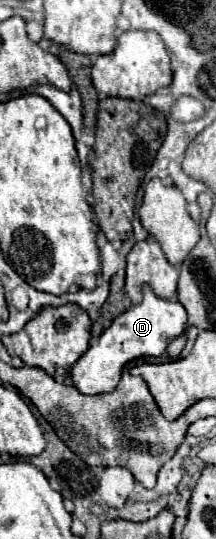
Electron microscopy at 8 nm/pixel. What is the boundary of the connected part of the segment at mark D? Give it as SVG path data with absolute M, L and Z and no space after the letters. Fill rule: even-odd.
M148 285L142 287L142 293L142 303L118 315L112 325L100 335L100 339L92 343L90 349L72 367L72 381L80 393L98 395L114 391L120 381L120 373L128 361L138 357L160 357L166 351L168 343L184 333L186 309L178 301L156 297Z

